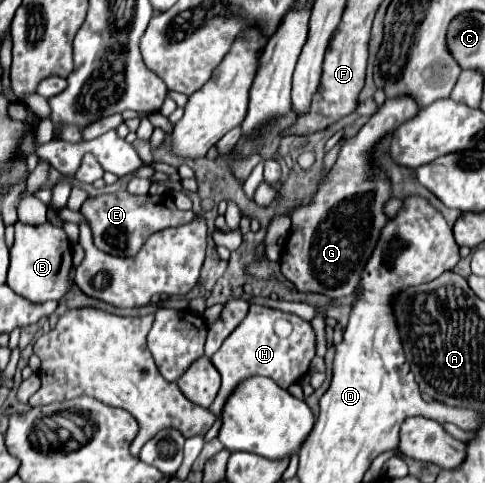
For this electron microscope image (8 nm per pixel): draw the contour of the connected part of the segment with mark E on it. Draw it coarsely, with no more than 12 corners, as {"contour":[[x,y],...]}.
{"contour":[[169,193],[89,197],[95,247],[135,255],[147,235],[187,225]]}

